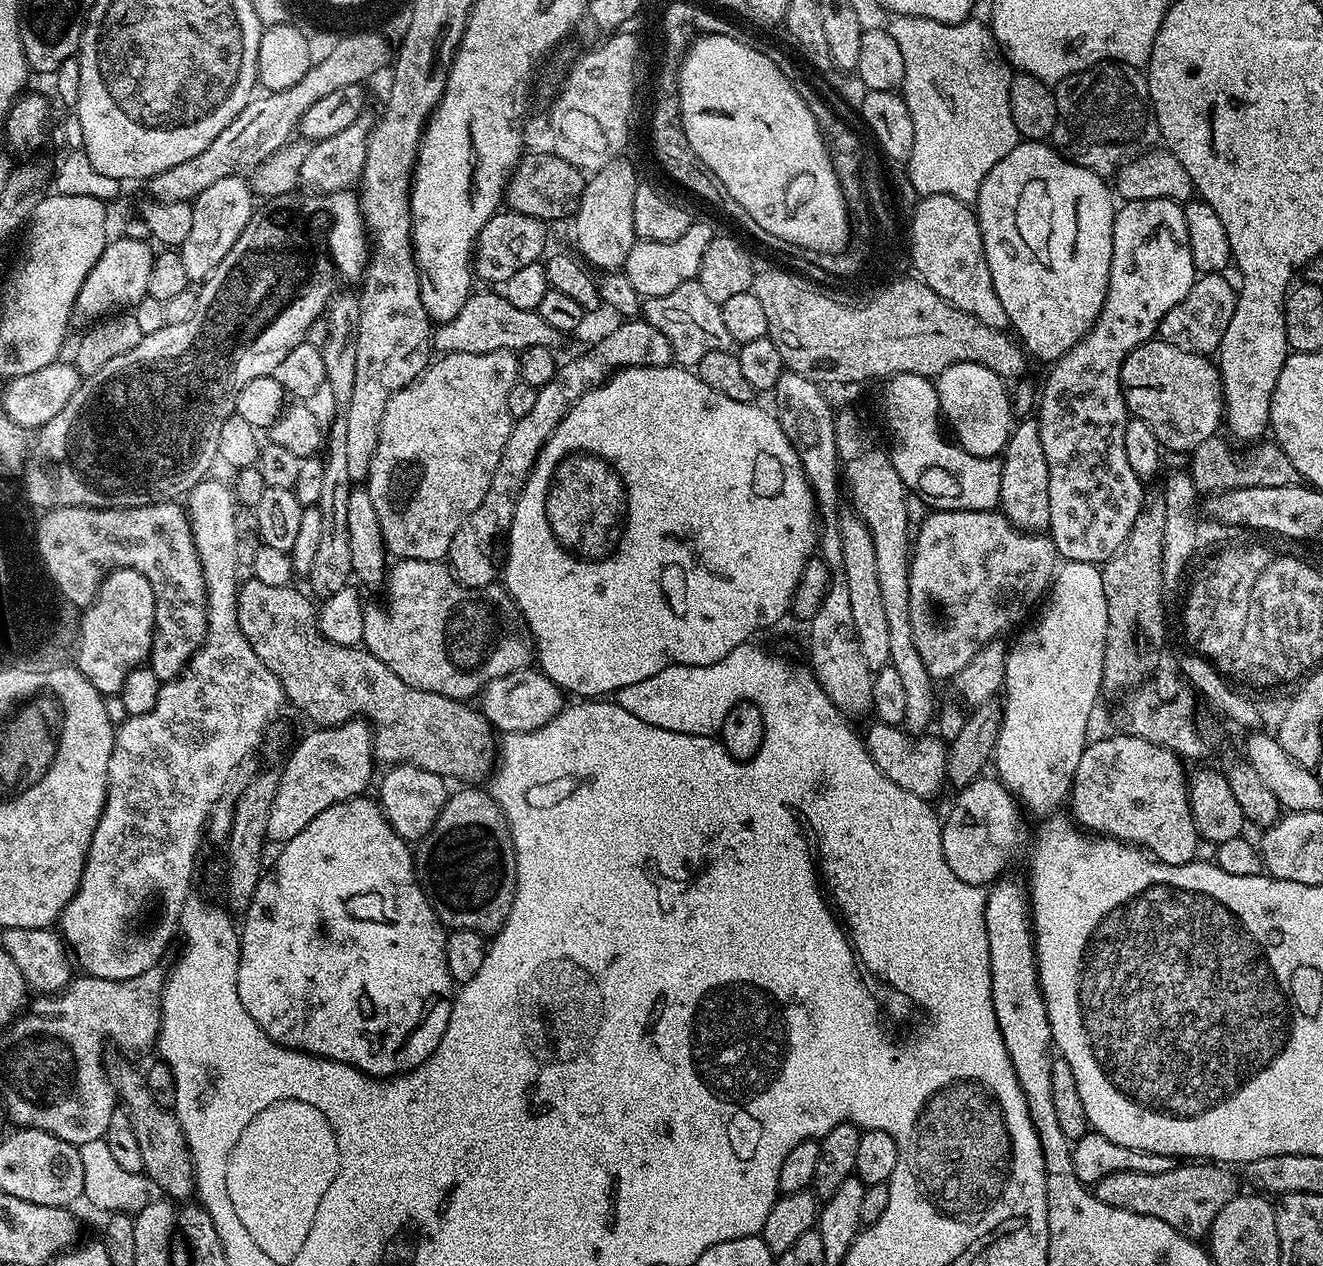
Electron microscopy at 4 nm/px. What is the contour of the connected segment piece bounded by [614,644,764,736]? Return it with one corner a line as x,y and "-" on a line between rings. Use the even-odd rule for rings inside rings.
740,644
726,658
716,663
706,666
675,664
650,678
643,679
640,683
620,688
614,694
614,698
624,710
652,726
659,726
674,733
712,736
719,733
722,722
726,720
726,716
734,706
741,704
742,701
760,705
760,688
764,688
764,684
760,684
760,660
756,660
756,656
744,656
744,644

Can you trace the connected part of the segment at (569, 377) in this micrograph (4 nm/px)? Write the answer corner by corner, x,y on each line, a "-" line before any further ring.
628,318
617,328
612,328
589,352
576,356
557,367
554,378
546,382
546,386
537,388
534,407
523,418
514,421
510,430
510,438
506,438
506,446
502,446
502,458
498,458
498,466
492,471
490,490
486,490
486,498
482,498
482,506
474,510
458,526
454,538
450,542
450,550
446,563
460,583
468,588
485,588
498,576
498,560
496,564
496,539
503,537
510,530
516,503
520,491
524,489
526,478
532,472
534,462
542,450
542,446
554,434
558,422
591,388
597,388
612,373
621,368
666,368
673,363
672,347
662,330
650,326
643,318

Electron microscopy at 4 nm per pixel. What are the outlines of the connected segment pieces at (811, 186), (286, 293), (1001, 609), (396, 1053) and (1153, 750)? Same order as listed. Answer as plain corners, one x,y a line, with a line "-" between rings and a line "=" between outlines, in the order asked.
714,33
712,35
697,35
688,45
688,51
680,64
678,82
680,82
680,127
683,128
686,138
690,142
692,152
697,160
708,169
712,175
718,177
721,186
724,187
728,200
738,202
748,219
758,222
766,234
774,234
785,245
797,244
800,250
842,252
849,247
852,237
852,223
849,217
848,202
844,198
844,191
840,185
840,179
836,173
836,167
828,153
828,147
824,145
825,133
811,113
810,106
799,96
793,81
782,74
778,66
767,57
764,50
751,48
740,40
735,40
735,35
=
352,190
341,192
326,192
323,194
309,195
309,200
303,204
300,200
285,199
281,208
271,212
268,208
257,207
252,213
250,222
246,222
246,230
238,234
238,242
230,246
230,254
218,262
215,270
209,274
208,279
199,285
196,297
198,306
194,306
194,314
186,318
186,322
166,323
162,330
154,330
154,334
146,334
134,350
126,350
126,354
112,356
102,370
91,373
81,384
78,390
35,433
36,441
31,441
27,449
28,461
24,464
24,488
22,496
33,509
47,510
49,508
61,508
62,506
86,506
87,508
137,508
138,506
150,506
151,504
167,504
179,501
187,497
195,484
200,483
209,475
212,463
217,463
219,457
219,438
222,436
222,428
233,419
236,402
235,398
246,386
246,382
254,382
254,378
271,376
276,367
294,350
294,346
305,343
308,327
315,319
323,317
328,311
328,304
337,292
341,291
340,280
345,280
345,285
359,281
368,267
370,255
370,237
364,227
364,216
360,213
360,201
357,193
=
932,510
928,514
920,529
917,532
915,529
910,544
910,626
914,646
918,646
918,654
922,657
922,666
926,666
933,681
948,682
987,644
1000,638
1007,628
1014,627
1032,607
1037,607
1056,575
1058,557
1051,535
1023,532
999,510
=
367,795
355,796
337,804
331,804
306,830
294,834
279,849
272,869
265,871
254,890
254,898
248,911
243,913
238,949
238,998
246,1006
246,1014
258,1022
258,1026
276,1044
292,1048
296,1052
306,1052
310,1056
321,1056
327,1060
337,1060
365,1072
368,1076
387,1078
401,1076
414,1070
438,1050
442,1034
446,1034
446,1022
450,1022
450,1010
454,995
454,981
446,966
446,942
448,932
434,914
424,889
416,879
416,862
409,841
403,840
384,817
379,803
368,800
=
1127,734
1115,735
1108,736
1105,740
1093,739
1085,747
1082,758
1078,758
1078,770
1072,779
1070,793
1071,819
1089,833
1123,840
1126,844
1143,848
1155,859
1170,866
1182,866
1197,859
1199,852
1196,851
1202,847
1202,841
1194,826
1192,807
1188,801
1185,761
1169,748
1146,742
1146,738

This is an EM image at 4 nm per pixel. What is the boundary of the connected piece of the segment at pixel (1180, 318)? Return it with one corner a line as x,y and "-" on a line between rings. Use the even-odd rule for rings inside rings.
1204,274
1195,280
1186,298
1175,304
1166,318
1162,318
1159,339
1187,352
1215,353
1222,342
1222,334
1226,334
1226,326
1230,326
1230,318
1234,318
1238,295
1233,281
1231,284
1226,277
1224,274

